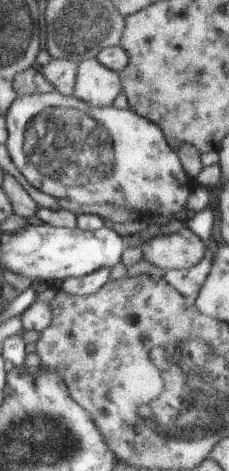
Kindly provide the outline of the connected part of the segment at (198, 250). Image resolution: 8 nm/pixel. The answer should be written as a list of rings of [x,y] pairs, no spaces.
[[[190,230],[154,236],[140,245],[142,257],[162,270],[187,269],[203,260],[206,248]]]

